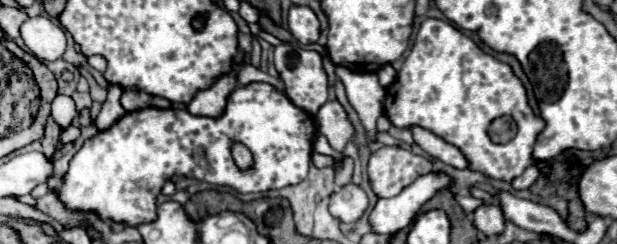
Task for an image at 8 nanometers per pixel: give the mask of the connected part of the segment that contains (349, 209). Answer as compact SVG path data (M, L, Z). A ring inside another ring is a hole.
M352 182L338 188L330 196L330 214L348 224L354 224L354 220L364 214L366 206L368 206L368 198L364 190Z

